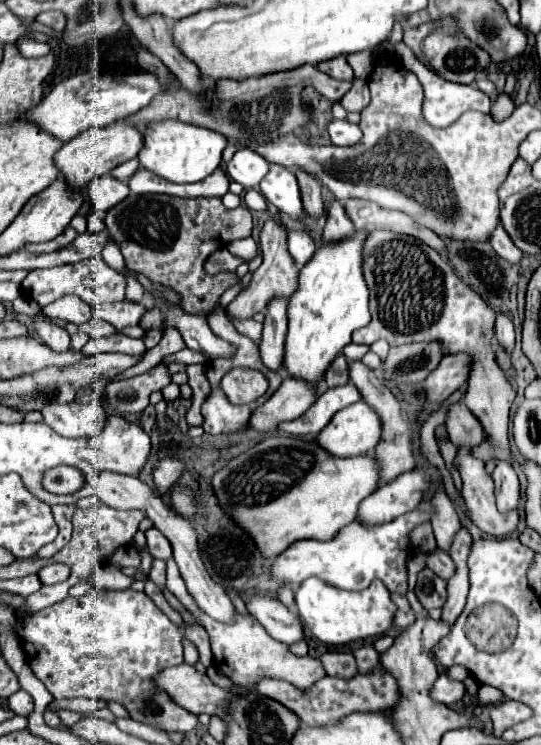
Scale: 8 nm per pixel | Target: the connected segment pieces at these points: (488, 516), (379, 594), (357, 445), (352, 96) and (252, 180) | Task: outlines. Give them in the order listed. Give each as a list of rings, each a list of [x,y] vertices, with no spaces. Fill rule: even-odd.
[[[457,446],[457,456],[455,456],[455,466],[461,474],[463,480],[463,488],[461,488],[461,496],[465,500],[465,508],[467,508],[467,516],[469,520],[485,534],[491,536],[507,536],[511,532],[517,530],[519,524],[519,510],[509,510],[509,512],[499,512],[495,506],[495,494],[493,494],[493,478],[487,474],[483,460],[471,456],[471,448],[469,446]]]
[[[311,576],[299,584],[299,588],[295,590],[295,606],[299,618],[311,630],[311,634],[317,640],[333,646],[385,634],[393,624],[393,612],[397,610],[389,598],[389,590],[385,588],[385,584],[381,584],[381,580],[373,580],[365,590],[347,592],[323,582],[317,576]]]
[[[365,400],[339,410],[331,424],[319,432],[317,442],[333,456],[359,456],[373,452],[381,440],[383,422]]]
[[[353,80],[353,88],[339,102],[347,112],[361,112],[369,106],[369,86],[365,80]]]
[[[239,148],[227,162],[227,176],[245,190],[257,188],[259,180],[269,172],[269,162],[249,148]]]

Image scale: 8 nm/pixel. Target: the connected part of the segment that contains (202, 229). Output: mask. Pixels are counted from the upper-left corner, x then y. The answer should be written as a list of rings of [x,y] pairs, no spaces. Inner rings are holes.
[[[129,194],[127,200],[117,204],[117,208],[111,208],[105,214],[105,224],[109,230],[109,236],[119,244],[119,250],[125,258],[125,266],[129,270],[141,272],[151,282],[157,282],[161,286],[171,288],[181,298],[181,308],[189,314],[209,314],[225,290],[239,284],[239,276],[235,272],[217,272],[207,274],[205,262],[207,258],[217,252],[219,248],[225,248],[229,242],[251,236],[251,212],[247,206],[237,206],[235,210],[227,210],[221,202],[221,198],[177,198],[167,194]]]

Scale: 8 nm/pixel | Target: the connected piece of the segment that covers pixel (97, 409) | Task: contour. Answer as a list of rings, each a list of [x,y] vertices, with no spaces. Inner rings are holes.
[[[91,400],[89,404],[49,404],[41,414],[51,430],[67,438],[97,436],[107,424],[107,412],[101,400]]]

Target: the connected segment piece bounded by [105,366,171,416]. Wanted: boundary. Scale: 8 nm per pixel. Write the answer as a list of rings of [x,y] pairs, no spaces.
[[[157,366],[141,376],[111,382],[105,388],[105,399],[113,414],[137,414],[149,406],[149,394],[171,382],[165,366]]]

